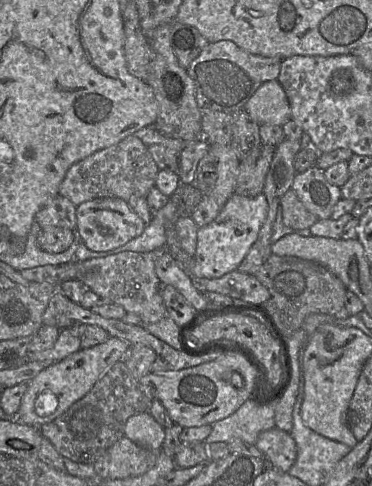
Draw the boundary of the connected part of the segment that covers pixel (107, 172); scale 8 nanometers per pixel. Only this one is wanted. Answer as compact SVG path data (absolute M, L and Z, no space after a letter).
M130 135L72 165L59 187L59 194L75 206L97 198L120 198L127 202L131 197L146 197L156 185L158 172L148 146Z

